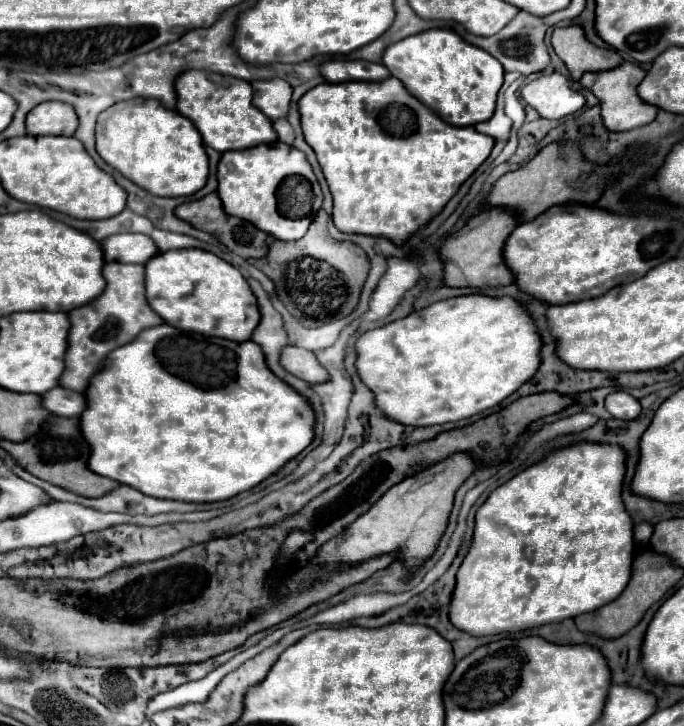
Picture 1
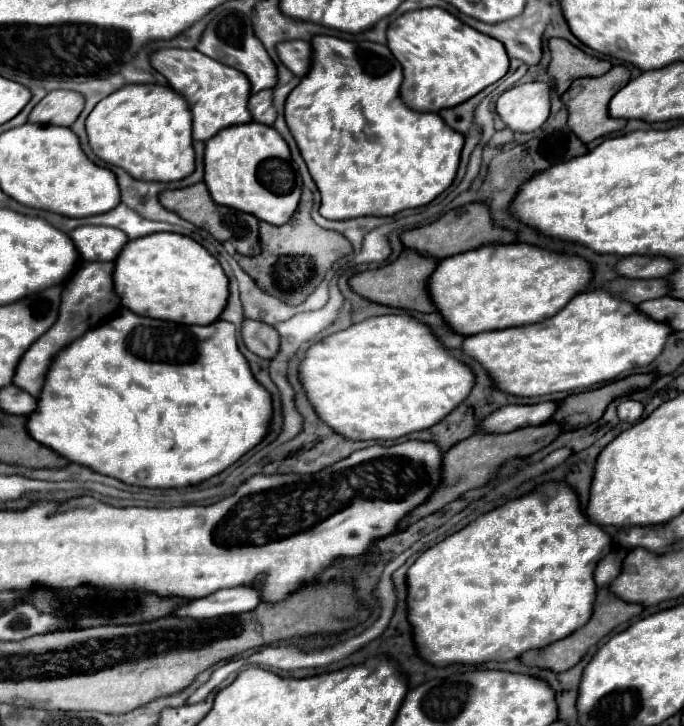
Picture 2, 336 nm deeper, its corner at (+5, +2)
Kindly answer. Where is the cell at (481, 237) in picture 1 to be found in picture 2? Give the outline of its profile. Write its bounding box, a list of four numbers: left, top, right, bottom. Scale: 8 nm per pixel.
[349,248,437,312]

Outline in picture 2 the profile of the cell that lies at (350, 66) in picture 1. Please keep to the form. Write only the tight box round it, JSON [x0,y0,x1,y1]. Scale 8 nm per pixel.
[277,40,311,76]

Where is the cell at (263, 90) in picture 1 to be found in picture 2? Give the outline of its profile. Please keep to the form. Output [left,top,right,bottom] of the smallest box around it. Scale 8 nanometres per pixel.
[197,6,277,94]

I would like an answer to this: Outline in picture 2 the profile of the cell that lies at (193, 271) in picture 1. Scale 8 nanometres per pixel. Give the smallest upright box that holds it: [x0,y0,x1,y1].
[113,232,229,324]

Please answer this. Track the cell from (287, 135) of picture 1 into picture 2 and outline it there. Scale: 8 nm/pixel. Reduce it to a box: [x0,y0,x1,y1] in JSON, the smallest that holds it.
[249,90,275,126]

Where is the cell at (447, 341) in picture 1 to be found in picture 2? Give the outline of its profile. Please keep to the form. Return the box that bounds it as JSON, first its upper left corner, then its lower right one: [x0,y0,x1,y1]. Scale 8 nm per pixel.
[297,314,473,440]

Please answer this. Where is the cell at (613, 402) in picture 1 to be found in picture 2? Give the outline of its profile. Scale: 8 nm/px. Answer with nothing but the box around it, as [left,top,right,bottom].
[617,400,643,424]

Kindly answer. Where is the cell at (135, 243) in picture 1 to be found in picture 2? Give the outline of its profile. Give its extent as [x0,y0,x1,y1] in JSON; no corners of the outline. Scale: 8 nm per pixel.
[69,226,129,262]

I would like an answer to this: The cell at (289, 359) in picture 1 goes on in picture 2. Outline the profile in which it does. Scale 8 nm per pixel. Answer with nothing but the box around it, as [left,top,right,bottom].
[241,318,279,360]

